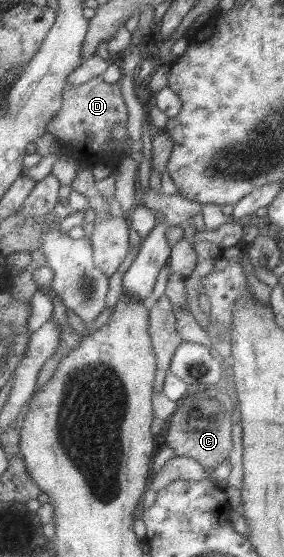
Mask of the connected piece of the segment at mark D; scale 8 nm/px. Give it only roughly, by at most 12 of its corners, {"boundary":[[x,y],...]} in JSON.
{"boundary":[[97,76],[61,92],[45,131],[80,166],[114,168],[109,140],[129,117],[117,83]]}

